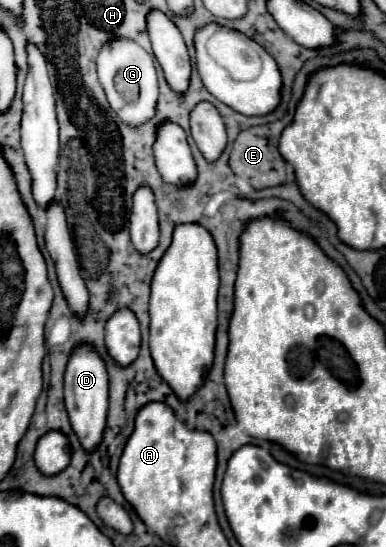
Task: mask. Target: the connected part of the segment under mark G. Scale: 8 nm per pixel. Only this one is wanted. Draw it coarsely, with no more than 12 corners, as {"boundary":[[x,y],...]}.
{"boundary":[[109,40],[97,74],[111,108],[135,126],[155,114],[155,60]]}

